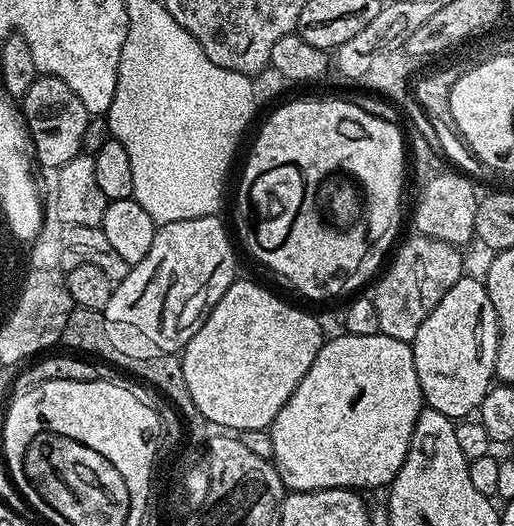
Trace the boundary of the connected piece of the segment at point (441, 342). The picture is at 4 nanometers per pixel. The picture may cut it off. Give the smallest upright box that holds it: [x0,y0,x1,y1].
[411,275,497,419]

